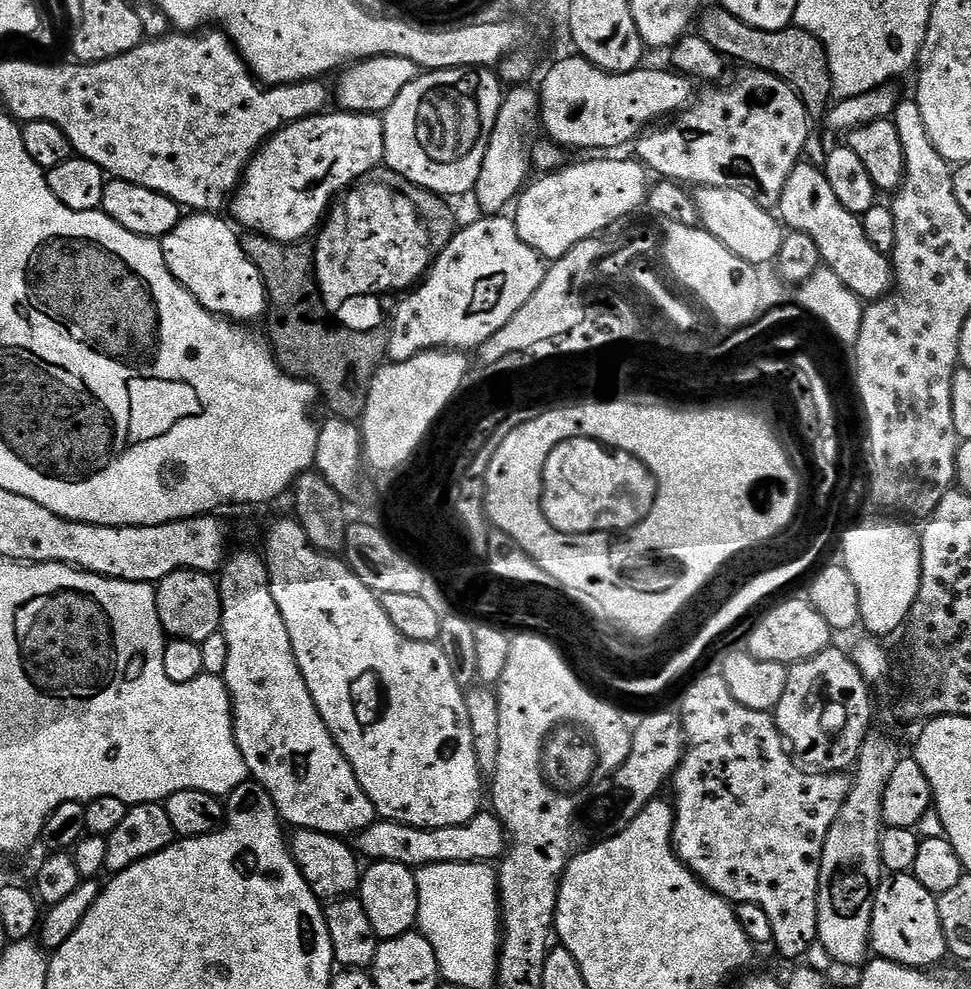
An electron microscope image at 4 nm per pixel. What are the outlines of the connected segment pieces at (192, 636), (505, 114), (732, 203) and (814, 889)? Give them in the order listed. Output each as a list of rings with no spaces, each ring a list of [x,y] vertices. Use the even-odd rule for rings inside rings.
[[[183,568],[181,572],[159,580],[155,590],[160,625],[169,637],[201,645],[215,632],[221,631],[220,585],[209,573],[191,572],[189,568]]]
[[[521,82],[509,87],[504,94],[504,101],[498,110],[498,118],[494,122],[494,130],[490,134],[490,142],[486,146],[486,158],[482,158],[482,170],[478,170],[478,182],[474,191],[477,194],[478,206],[484,214],[500,214],[504,207],[511,205],[519,197],[529,183],[528,164],[530,168],[530,152],[524,149],[524,139],[535,128],[541,127],[540,93],[535,87],[527,88]]]
[[[722,186],[696,188],[694,199],[700,215],[699,227],[714,234],[726,250],[734,250],[738,258],[757,266],[771,265],[775,261],[782,250],[786,229],[769,209],[758,206],[758,202],[746,198],[746,194],[741,194],[739,190],[726,190]]]
[[[718,674],[700,676],[684,692],[684,701],[678,707],[678,715],[684,726],[686,747],[684,757],[672,773],[670,792],[676,795],[674,799],[674,815],[676,821],[672,827],[672,847],[676,849],[676,856],[692,871],[699,880],[710,890],[714,890],[722,899],[733,905],[753,904],[760,908],[762,915],[768,919],[772,927],[772,940],[776,948],[788,960],[796,960],[811,950],[812,944],[817,943],[816,927],[818,926],[818,890],[820,889],[820,863],[826,846],[826,838],[830,834],[830,826],[834,818],[838,818],[838,810],[848,801],[850,780],[847,775],[838,772],[814,772],[801,766],[794,759],[791,751],[786,747],[786,741],[776,729],[776,721],[772,712],[750,710],[730,694],[726,682]]]

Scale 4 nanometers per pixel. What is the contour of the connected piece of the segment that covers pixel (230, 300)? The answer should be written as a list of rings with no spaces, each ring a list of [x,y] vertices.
[[[188,214],[181,218],[178,226],[160,240],[166,266],[173,278],[215,316],[233,322],[248,322],[244,320],[256,320],[259,316],[261,319],[268,311],[262,278],[254,262],[246,258],[237,229],[220,218],[216,214]]]

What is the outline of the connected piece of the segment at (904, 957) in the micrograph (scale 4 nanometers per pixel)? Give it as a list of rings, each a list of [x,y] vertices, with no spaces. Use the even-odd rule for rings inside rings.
[[[906,872],[888,874],[876,888],[872,907],[872,935],[870,948],[879,959],[889,960],[903,968],[931,969],[948,956],[942,922],[938,918],[937,897],[922,882]]]

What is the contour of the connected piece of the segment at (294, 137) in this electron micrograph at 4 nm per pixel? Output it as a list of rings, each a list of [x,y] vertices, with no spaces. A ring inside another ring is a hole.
[[[325,110],[319,116],[308,116],[304,120],[288,124],[280,132],[275,132],[256,151],[256,155],[244,169],[239,188],[231,197],[231,219],[241,229],[244,227],[248,232],[257,232],[271,240],[287,244],[303,241],[312,231],[311,236],[321,227],[334,198],[363,181],[372,169],[381,167],[383,159],[384,121],[379,115]]]

